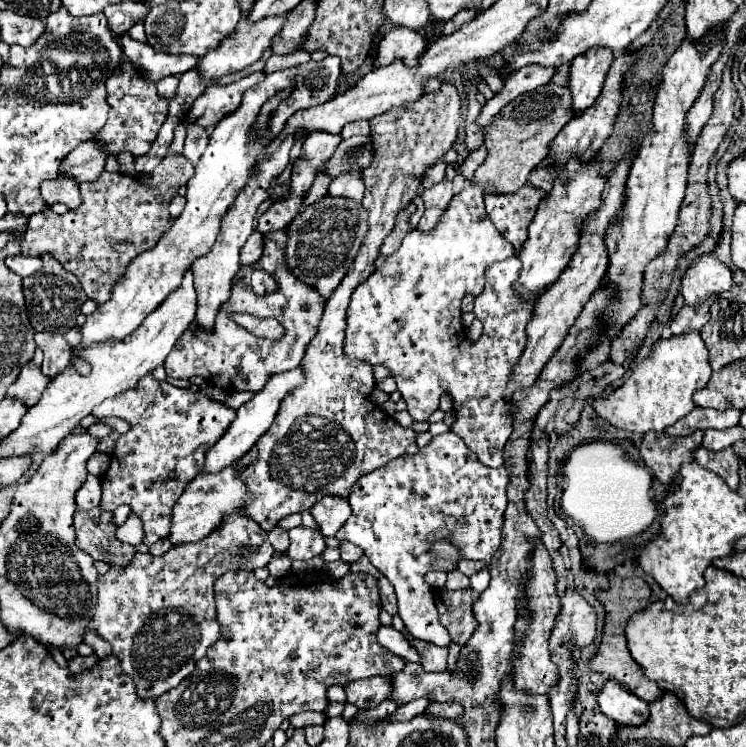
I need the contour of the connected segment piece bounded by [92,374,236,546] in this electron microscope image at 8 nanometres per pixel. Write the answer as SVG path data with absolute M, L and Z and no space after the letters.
M146 374L138 380L136 388L106 398L106 402L98 404L92 414L118 416L132 426L130 432L118 438L112 464L102 476L100 508L112 512L120 504L128 504L142 520L142 544L152 546L170 532L170 514L176 500L204 466L206 450L210 450L210 446L222 438L230 422L234 422L236 410L204 396L202 392L182 390L166 380L156 380L152 374Z

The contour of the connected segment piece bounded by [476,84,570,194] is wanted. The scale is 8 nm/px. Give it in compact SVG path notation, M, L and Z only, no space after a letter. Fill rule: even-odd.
M546 84L534 92L522 94L512 100L502 112L486 126L484 144L488 148L486 162L478 168L476 184L490 182L502 194L514 194L526 184L530 170L546 158L558 130L570 120L570 90L568 86Z

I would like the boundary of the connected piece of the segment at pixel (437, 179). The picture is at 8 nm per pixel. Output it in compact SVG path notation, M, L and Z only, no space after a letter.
M440 158L434 166L428 166L426 172L420 178L420 190L428 190L436 184L440 184L446 178L446 162Z

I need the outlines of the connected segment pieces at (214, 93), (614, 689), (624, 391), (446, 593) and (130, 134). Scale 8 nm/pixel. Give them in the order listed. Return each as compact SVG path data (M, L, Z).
M256 72L256 74L250 74L250 76L242 78L240 82L234 82L230 86L212 84L190 106L188 120L190 122L196 122L202 128L216 126L222 120L222 116L226 116L228 112L234 112L236 110L238 102L242 102L244 90L248 90L254 84L258 84L262 76L264 76L262 72Z
M606 682L606 686L598 694L600 710L622 726L642 726L650 712L648 704L638 700L638 696L630 694L620 682Z
M690 330L682 334L682 338L672 336L670 340L658 340L650 352L650 358L638 364L632 376L608 398L596 400L594 410L602 420L616 428L642 436L650 430L660 434L696 408L692 394L706 388L710 374L712 368L708 362L708 350L700 338L700 332Z
M434 588L434 602L438 608L440 624L450 632L452 642L460 646L466 646L472 632L478 628L478 622L472 612L472 604L478 600L478 596L480 594L472 588Z
M124 62L106 80L106 102L110 106L108 120L94 134L94 140L102 144L102 152L106 156L120 156L122 152L130 152L134 158L146 156L168 116L168 100L158 96L154 82L142 78L130 62Z

